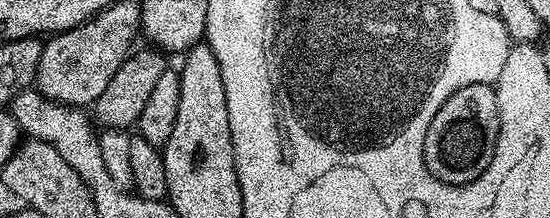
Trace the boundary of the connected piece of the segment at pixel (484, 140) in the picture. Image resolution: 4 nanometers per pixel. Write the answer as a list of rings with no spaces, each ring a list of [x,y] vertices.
[[[473,83],[461,87],[446,99],[433,117],[423,144],[423,158],[429,171],[444,185],[464,185],[481,175],[495,154],[499,134],[497,95],[491,85]]]

